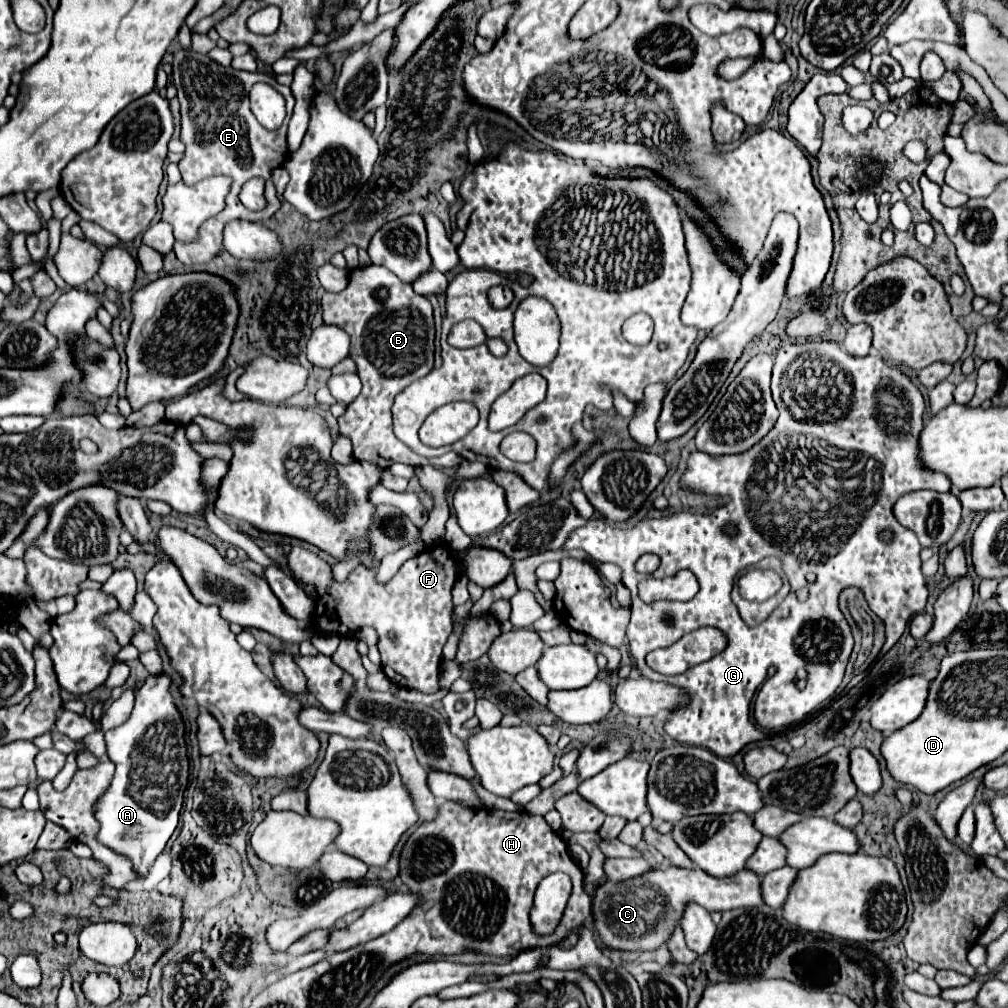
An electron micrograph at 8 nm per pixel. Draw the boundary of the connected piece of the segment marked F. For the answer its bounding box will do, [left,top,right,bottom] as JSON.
[289,546,459,694]

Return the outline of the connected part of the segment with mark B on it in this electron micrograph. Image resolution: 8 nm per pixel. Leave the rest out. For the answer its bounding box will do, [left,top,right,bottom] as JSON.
[321,266,461,468]

